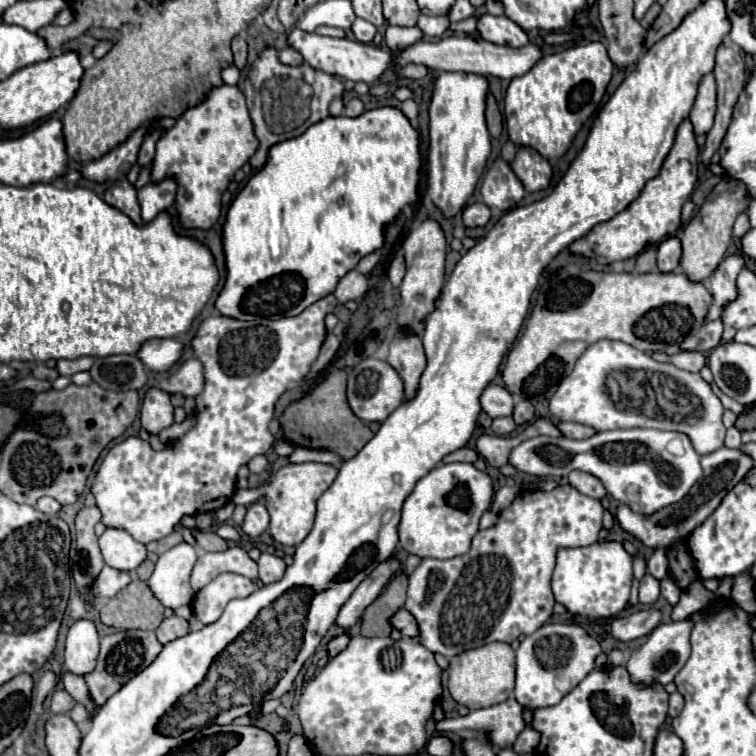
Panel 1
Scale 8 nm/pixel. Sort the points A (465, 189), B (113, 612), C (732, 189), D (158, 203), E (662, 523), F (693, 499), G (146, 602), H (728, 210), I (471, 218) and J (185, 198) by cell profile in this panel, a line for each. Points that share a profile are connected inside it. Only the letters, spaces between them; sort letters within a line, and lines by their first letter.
A
B G
C H
D
E F
I
J

